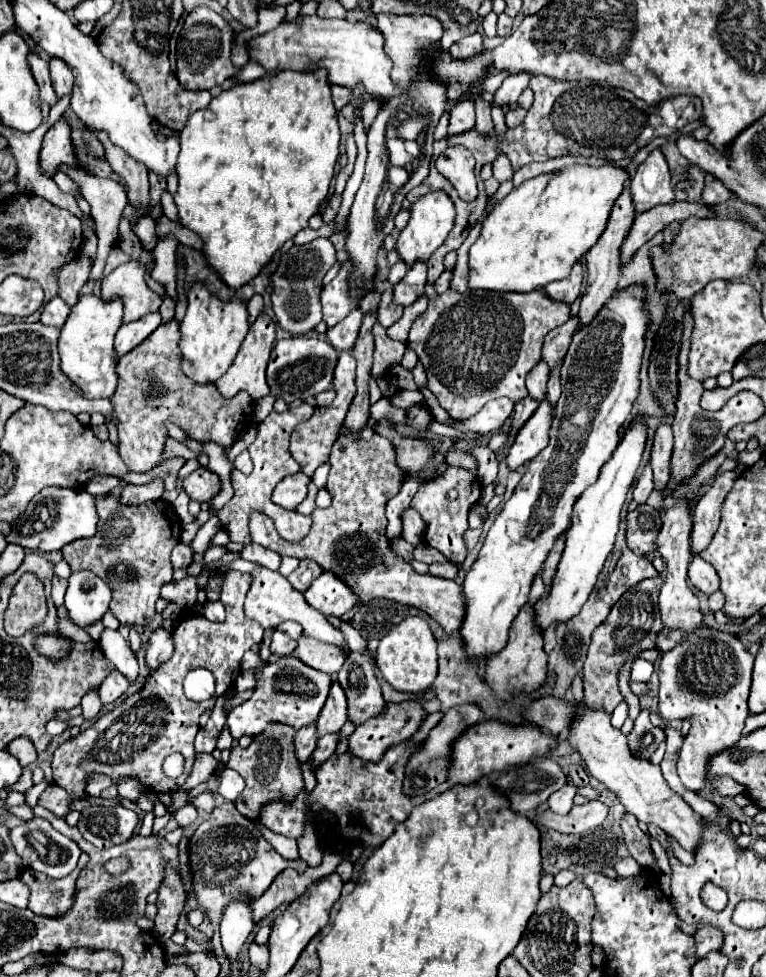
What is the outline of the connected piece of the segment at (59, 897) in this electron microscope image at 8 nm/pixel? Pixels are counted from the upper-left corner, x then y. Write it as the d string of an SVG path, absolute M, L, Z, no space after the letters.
M82 854L74 872L68 874L66 878L60 878L60 880L48 878L44 874L32 872L32 870L20 872L18 880L24 882L30 888L28 908L34 914L40 914L40 916L60 916L60 914L64 914L72 906L72 892L74 892L76 878L88 866L88 862L90 862L90 856Z

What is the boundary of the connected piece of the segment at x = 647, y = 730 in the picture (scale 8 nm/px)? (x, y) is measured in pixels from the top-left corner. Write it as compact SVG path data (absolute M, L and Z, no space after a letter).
M642 710L634 722L632 732L628 734L628 748L630 748L632 756L638 756L640 760L650 760L650 756L654 754L654 750L658 748L658 744L664 738L666 738L664 730L652 726L648 712Z

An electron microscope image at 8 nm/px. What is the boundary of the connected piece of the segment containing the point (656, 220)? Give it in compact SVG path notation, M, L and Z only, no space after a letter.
M672 202L672 204L660 204L644 214L638 214L632 224L632 230L628 232L628 236L620 248L622 266L628 264L632 260L632 256L638 252L638 248L644 246L648 240L652 240L652 236L656 232L664 230L664 226L668 226L674 220L686 220L690 216L708 218L708 216L712 216L712 212L704 204Z

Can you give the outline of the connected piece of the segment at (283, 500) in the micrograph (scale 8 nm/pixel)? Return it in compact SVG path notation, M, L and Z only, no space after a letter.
M296 472L292 476L286 476L272 494L272 500L288 510L294 510L304 498L306 498L306 486L308 486L310 478L304 476L302 472Z

